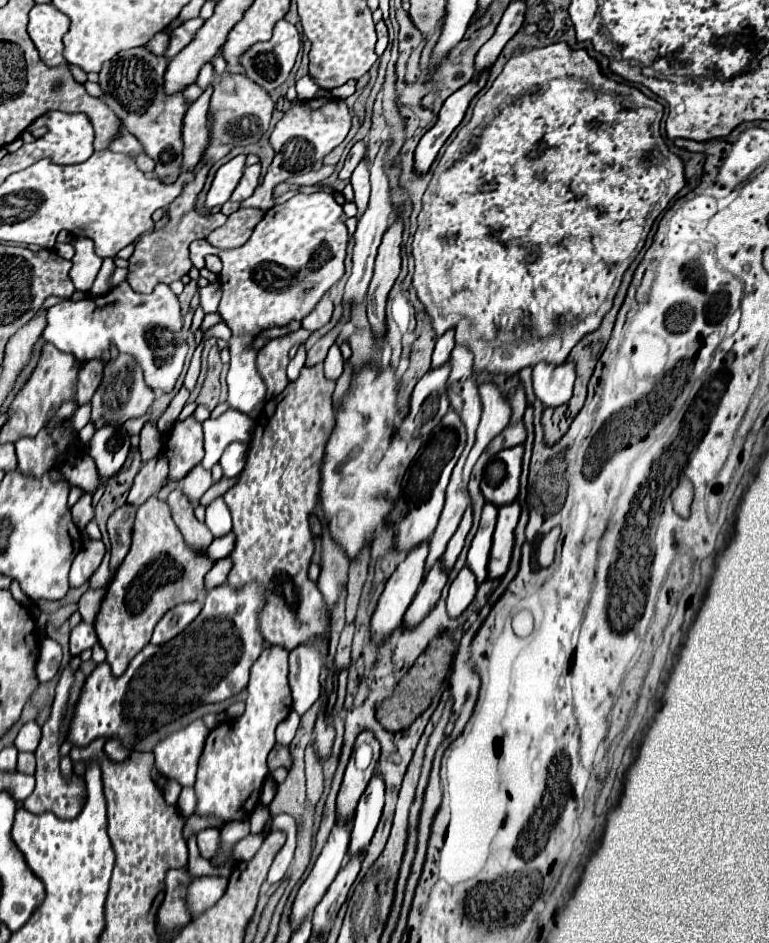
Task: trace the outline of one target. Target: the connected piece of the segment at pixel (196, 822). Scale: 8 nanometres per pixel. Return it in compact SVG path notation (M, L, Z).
M190 816L189 818L186 818L186 823L183 828L183 836L187 840L190 836L196 834L197 831L208 827L220 829L222 827L222 823L212 816Z

